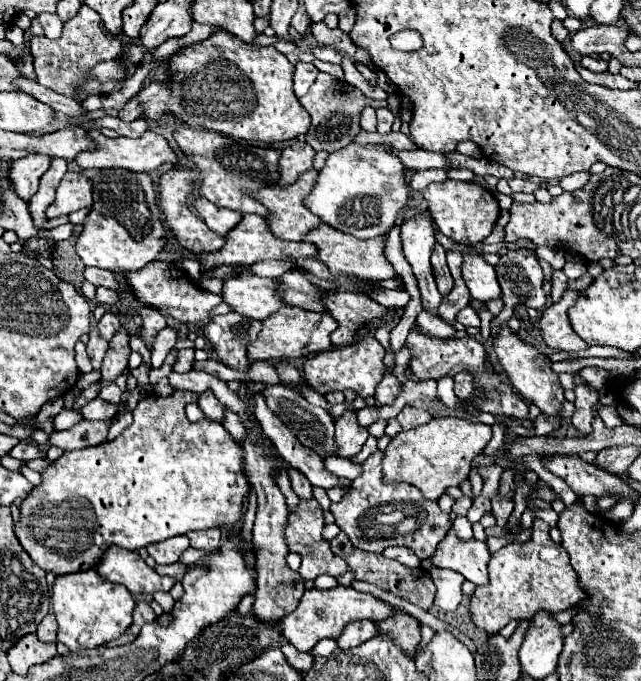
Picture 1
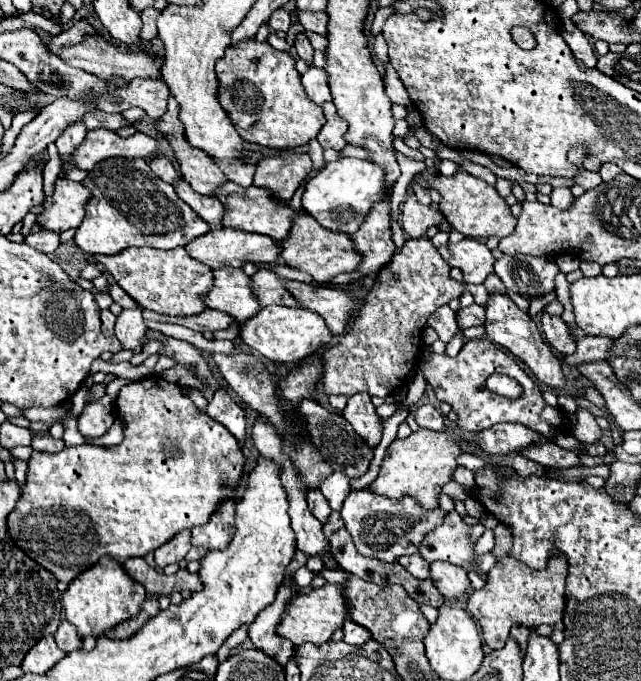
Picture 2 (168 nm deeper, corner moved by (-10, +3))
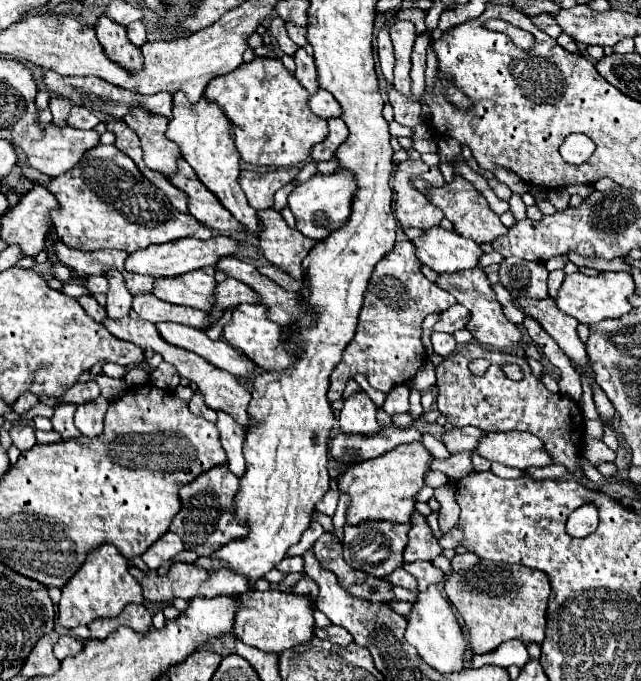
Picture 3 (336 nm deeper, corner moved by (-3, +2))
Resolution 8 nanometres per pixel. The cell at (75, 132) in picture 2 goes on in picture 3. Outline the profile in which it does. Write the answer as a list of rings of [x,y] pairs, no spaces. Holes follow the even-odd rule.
[[[53,97],[51,103],[49,103],[49,109],[51,109],[51,113],[53,113],[53,125],[57,125],[57,127],[67,127],[67,115],[69,115],[71,107],[73,107],[71,101]]]

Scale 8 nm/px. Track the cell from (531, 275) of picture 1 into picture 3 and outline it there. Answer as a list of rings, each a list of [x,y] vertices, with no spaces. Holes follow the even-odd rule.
[[[507,257],[499,267],[499,283],[513,297],[547,297],[547,267],[535,261],[523,261],[519,257]]]

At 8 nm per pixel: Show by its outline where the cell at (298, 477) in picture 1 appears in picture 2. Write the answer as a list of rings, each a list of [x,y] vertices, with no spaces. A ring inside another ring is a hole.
[[[310,490],[310,492],[306,494],[306,502],[308,502],[308,508],[312,510],[312,514],[314,514],[322,524],[326,524],[332,510],[330,510],[326,498],[322,496],[322,492],[320,492],[320,490]]]

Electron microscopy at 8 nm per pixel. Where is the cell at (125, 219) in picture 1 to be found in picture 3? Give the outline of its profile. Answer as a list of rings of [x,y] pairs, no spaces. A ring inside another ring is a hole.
[[[97,145],[83,159],[65,175],[55,177],[47,189],[57,197],[61,209],[53,211],[53,227],[63,243],[67,243],[71,249],[81,251],[97,251],[97,249],[121,249],[127,253],[133,253],[137,249],[145,249],[155,243],[167,243],[181,237],[197,237],[197,239],[209,239],[213,237],[203,223],[199,223],[189,213],[179,213],[171,209],[171,203],[167,203],[167,195],[163,195],[159,189],[155,189],[147,179],[143,179],[143,173],[135,167],[133,159],[127,159],[115,145]]]

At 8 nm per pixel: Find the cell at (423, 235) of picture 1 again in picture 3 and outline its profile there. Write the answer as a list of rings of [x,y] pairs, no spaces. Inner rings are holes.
[[[435,331],[435,333],[431,335],[431,343],[433,343],[433,351],[439,353],[439,355],[443,355],[443,357],[451,355],[451,353],[457,349],[457,341],[455,341],[455,337],[449,335],[449,333],[437,333],[437,331]]]

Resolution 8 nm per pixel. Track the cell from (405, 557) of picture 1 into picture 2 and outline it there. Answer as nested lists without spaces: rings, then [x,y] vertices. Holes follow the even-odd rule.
[[[410,554],[410,556],[402,556],[398,558],[398,564],[402,568],[406,568],[406,572],[410,572],[414,578],[418,580],[426,580],[430,578],[430,564],[420,556],[420,554]]]

